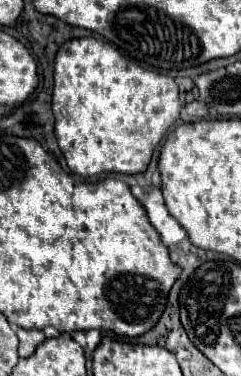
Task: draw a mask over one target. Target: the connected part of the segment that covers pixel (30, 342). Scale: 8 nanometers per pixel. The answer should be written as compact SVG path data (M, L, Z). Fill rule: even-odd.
M17 328L17 336L19 336L19 356L21 356L21 358L31 356L31 352L39 346L39 342L45 340L43 330L25 330L25 328Z

